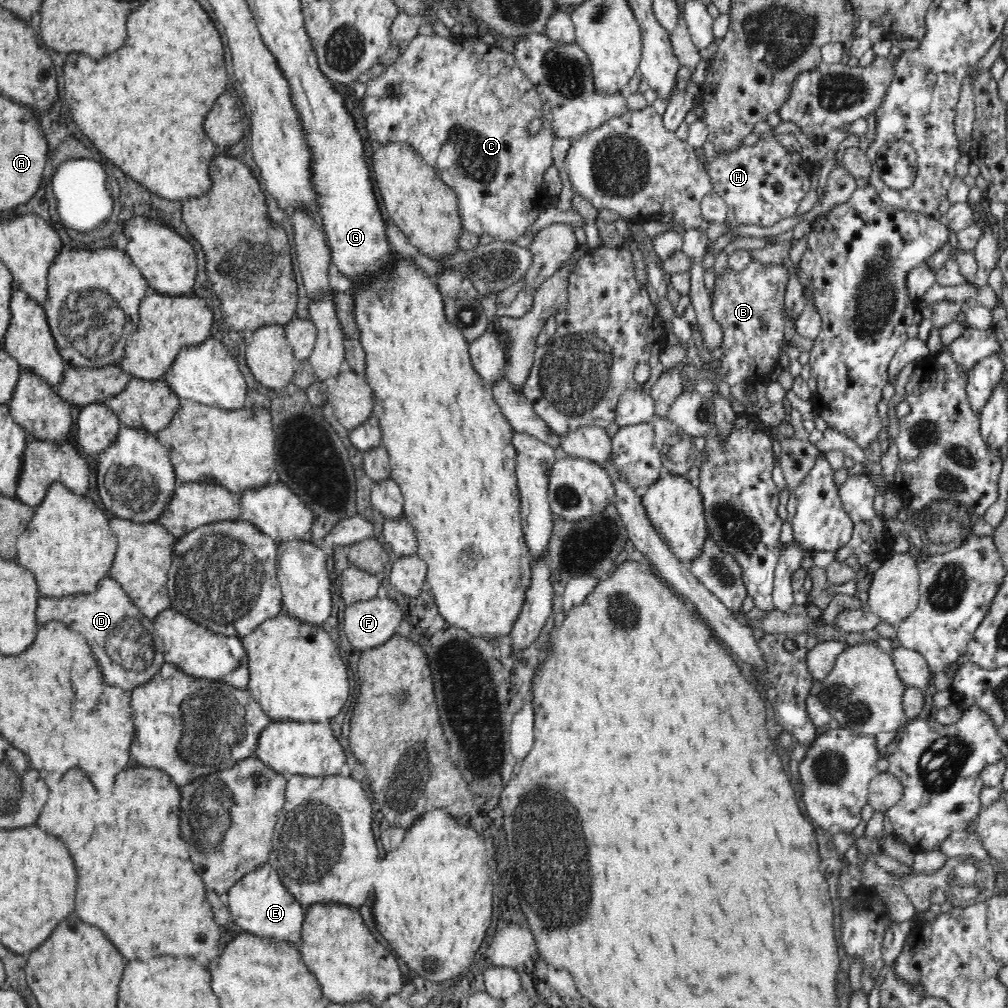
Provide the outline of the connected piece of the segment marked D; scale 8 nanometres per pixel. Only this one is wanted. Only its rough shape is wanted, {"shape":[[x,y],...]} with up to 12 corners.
{"shape":[[108,575],[41,595],[41,625],[83,634],[104,682],[131,692],[165,664],[153,619]]}

